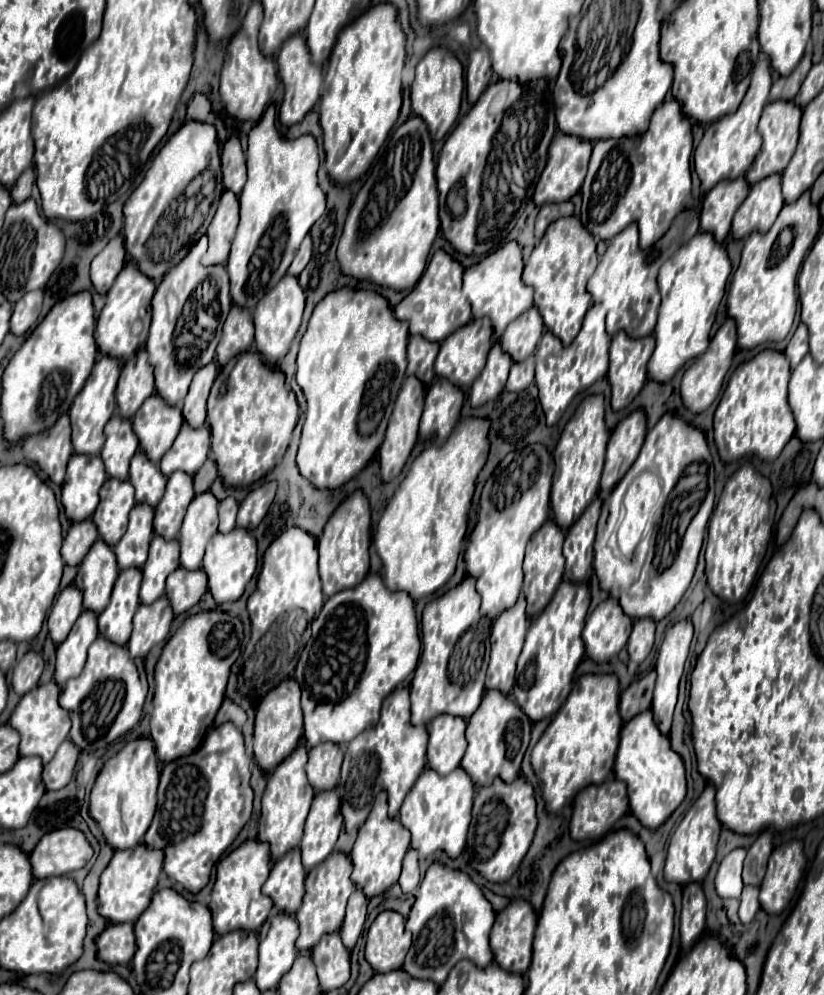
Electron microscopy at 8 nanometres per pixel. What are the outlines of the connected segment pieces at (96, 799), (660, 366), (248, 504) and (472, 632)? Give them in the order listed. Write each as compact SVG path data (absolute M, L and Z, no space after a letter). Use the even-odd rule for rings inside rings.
M137 738L127 742L113 758L109 758L91 790L89 812L97 820L107 844L115 850L131 848L143 842L143 834L153 820L157 808L157 784L159 784L159 760L155 746L149 738Z
M699 232L695 234L687 244L683 244L679 248L679 252L669 258L661 270L659 270L659 288L661 288L661 308L659 308L659 318L657 318L657 326L655 326L655 352L647 364L647 374L659 382L667 382L673 378L673 374L689 360L693 360L695 356L703 354L703 350L709 344L709 332L719 308L719 302L725 296L725 286L731 274L731 260L727 256L727 250L723 244L719 244L711 234L707 232Z
M269 480L263 486L251 490L245 500L239 504L239 514L237 514L237 526L241 528L255 528L263 516L267 514L273 498L275 498L275 490L277 490L277 482Z
M467 576L459 586L429 602L421 616L421 656L411 680L411 722L429 724L439 714L469 718L485 690L491 622L479 614L475 578Z

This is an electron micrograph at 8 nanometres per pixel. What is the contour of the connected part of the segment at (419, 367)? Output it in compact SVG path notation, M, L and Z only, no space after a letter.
M411 336L407 346L407 374L415 374L423 384L435 380L435 354L439 352L439 342L427 342L425 338Z

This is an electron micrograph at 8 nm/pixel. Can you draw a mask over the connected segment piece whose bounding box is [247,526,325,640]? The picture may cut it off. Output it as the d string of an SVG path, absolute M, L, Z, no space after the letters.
M297 526L283 530L269 544L267 552L263 554L263 568L257 578L257 588L247 600L247 612L249 612L251 624L253 624L253 632L251 632L253 640L259 640L267 632L267 626L271 626L271 622L275 622L275 618L279 618L279 614L283 614L287 610L301 608L311 618L315 614L319 614L325 600L323 600L321 582L319 582L319 574L317 574L315 546L317 546L315 536L311 536L309 532L305 532Z

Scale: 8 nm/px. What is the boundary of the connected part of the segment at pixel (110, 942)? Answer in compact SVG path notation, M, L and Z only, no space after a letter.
M109 924L97 938L97 954L103 962L125 964L135 954L135 932L133 924Z

